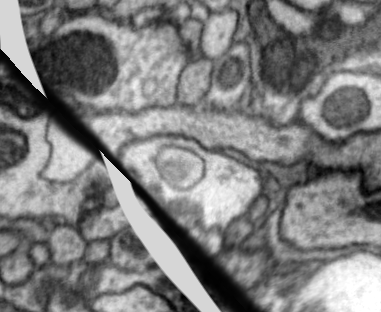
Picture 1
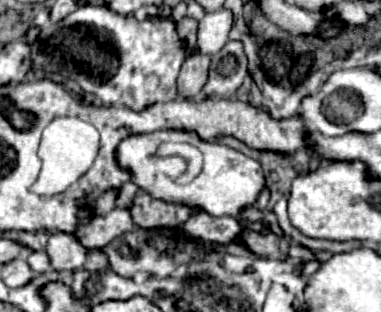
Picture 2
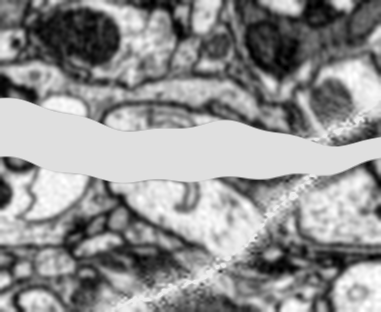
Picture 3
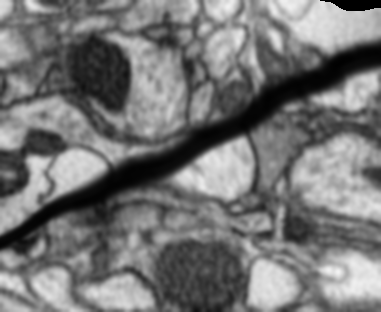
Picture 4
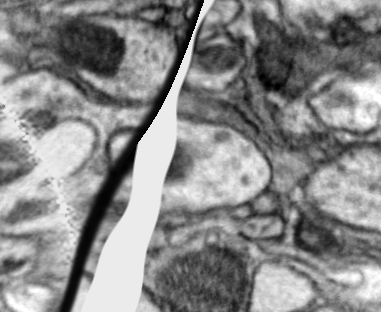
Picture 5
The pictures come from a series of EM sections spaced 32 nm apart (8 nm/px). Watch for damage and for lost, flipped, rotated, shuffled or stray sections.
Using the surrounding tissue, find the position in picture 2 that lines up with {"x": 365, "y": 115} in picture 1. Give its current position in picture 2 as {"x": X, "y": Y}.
{"x": 361, "y": 116}

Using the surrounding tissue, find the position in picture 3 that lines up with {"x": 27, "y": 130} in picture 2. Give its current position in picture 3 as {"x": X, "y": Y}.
{"x": 20, "y": 168}

